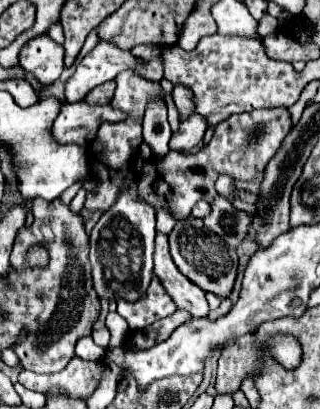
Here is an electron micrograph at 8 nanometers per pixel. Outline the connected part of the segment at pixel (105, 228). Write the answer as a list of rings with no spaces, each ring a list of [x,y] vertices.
[[[135,183],[121,193],[117,203],[101,215],[97,225],[89,235],[89,261],[91,261],[91,279],[99,299],[107,301],[129,301],[135,303],[145,295],[145,287],[149,287],[149,279],[153,279],[153,239],[155,239],[155,209],[141,201],[135,191]]]

